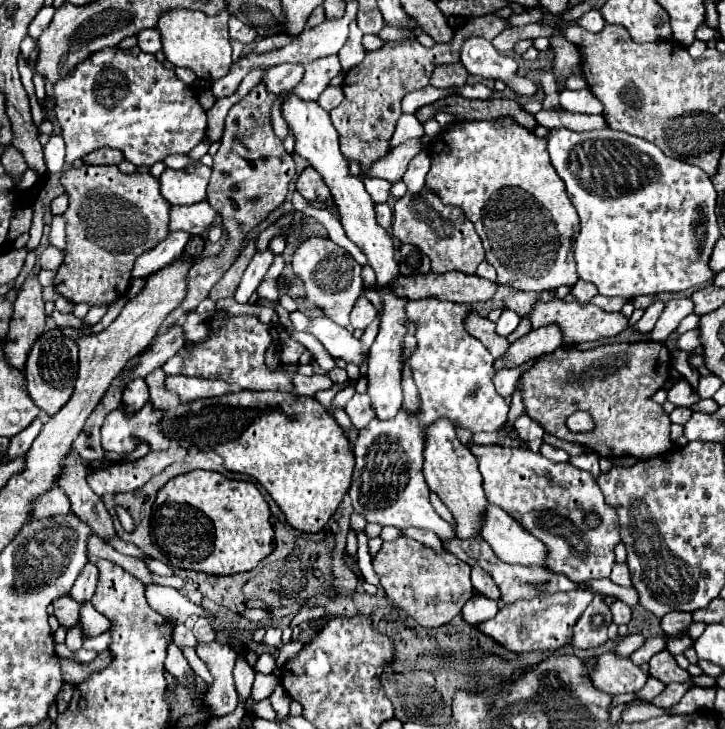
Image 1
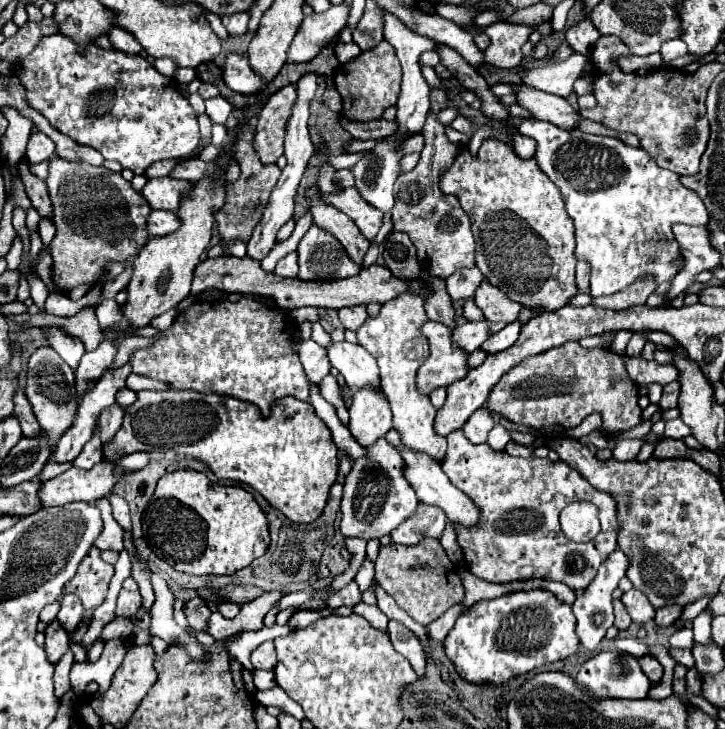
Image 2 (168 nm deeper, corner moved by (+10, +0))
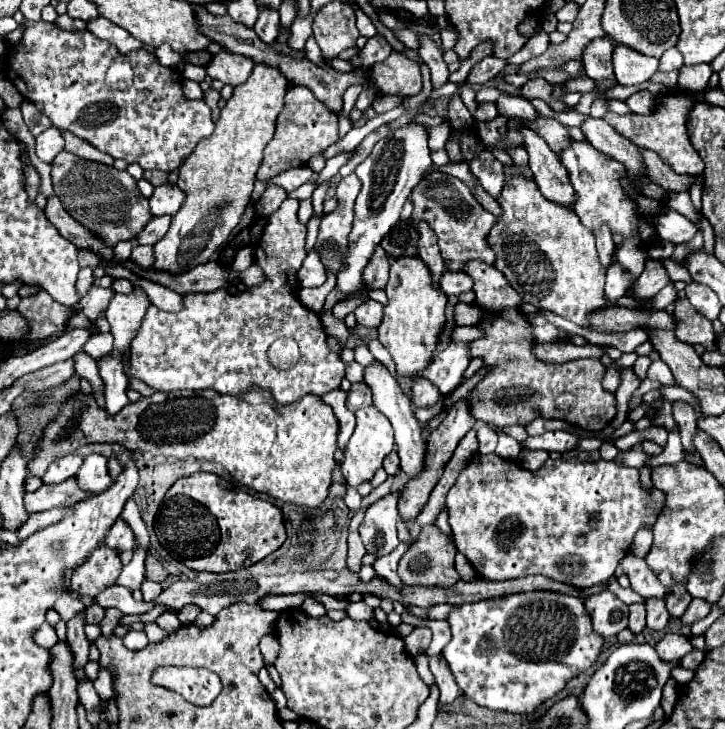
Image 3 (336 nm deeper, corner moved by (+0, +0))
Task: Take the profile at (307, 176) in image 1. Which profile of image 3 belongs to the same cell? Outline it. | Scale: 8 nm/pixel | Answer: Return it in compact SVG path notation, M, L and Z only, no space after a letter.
M382 247L374 249L372 259L364 267L364 281L366 281L366 285L370 289L384 289L386 281L388 281L388 271L390 271L390 263L388 263L386 251Z

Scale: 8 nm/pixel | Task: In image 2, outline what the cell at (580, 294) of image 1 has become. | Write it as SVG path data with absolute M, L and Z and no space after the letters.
M578 261L576 265L576 283L580 293L588 293L588 279L590 279L590 269L588 269L588 261Z

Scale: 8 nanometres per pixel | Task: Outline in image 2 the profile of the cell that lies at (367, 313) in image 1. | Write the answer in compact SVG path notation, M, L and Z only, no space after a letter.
M356 305L356 307L346 307L346 309L340 309L338 311L338 317L344 325L344 329L350 329L350 331L356 331L368 317L366 313L366 307L364 305Z

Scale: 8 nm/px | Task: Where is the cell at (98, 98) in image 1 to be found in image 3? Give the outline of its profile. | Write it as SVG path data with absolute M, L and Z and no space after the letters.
M24 21L24 37L10 57L6 77L16 85L24 99L32 101L52 119L54 127L76 133L80 139L92 143L96 149L112 155L114 159L138 163L144 171L178 169L180 163L194 151L198 141L210 137L214 131L208 105L202 99L192 101L184 97L182 75L176 69L160 65L156 55L150 55L146 49L122 55L114 49L114 45L94 37L90 31L70 33L60 31L56 25L46 21Z

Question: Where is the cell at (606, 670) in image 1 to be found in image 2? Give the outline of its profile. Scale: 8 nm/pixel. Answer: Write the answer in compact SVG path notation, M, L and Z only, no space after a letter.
M602 651L590 657L578 671L576 683L580 689L588 691L594 701L600 699L644 699L650 689L650 679L642 671L638 659L624 651Z

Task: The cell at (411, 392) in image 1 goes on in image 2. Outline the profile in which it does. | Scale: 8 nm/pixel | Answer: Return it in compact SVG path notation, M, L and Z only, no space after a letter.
M408 291L384 303L380 313L368 317L356 335L360 345L378 361L382 389L388 395L390 409L394 413L394 429L400 433L402 445L412 451L424 451L442 461L446 453L446 439L434 431L436 409L432 407L430 397L424 397L416 389L416 373L424 363L424 357L428 357L428 339L420 333L420 325L424 325L424 321L430 321L424 311L424 297Z

